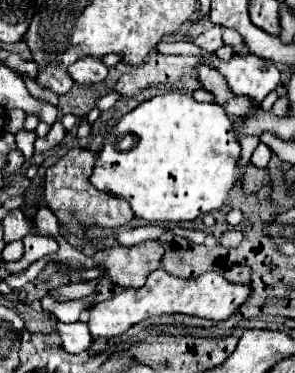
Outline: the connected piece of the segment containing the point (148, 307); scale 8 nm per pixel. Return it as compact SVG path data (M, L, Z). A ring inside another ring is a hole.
M156 269L144 287L138 289L124 289L122 293L114 295L108 301L96 303L90 309L90 319L88 327L92 337L118 337L122 335L130 325L140 323L152 315L162 315L162 313L188 313L188 315L198 315L214 321L224 321L228 319L236 307L240 307L250 295L248 285L234 285L226 281L218 273L204 273L196 279L180 279L164 269Z

